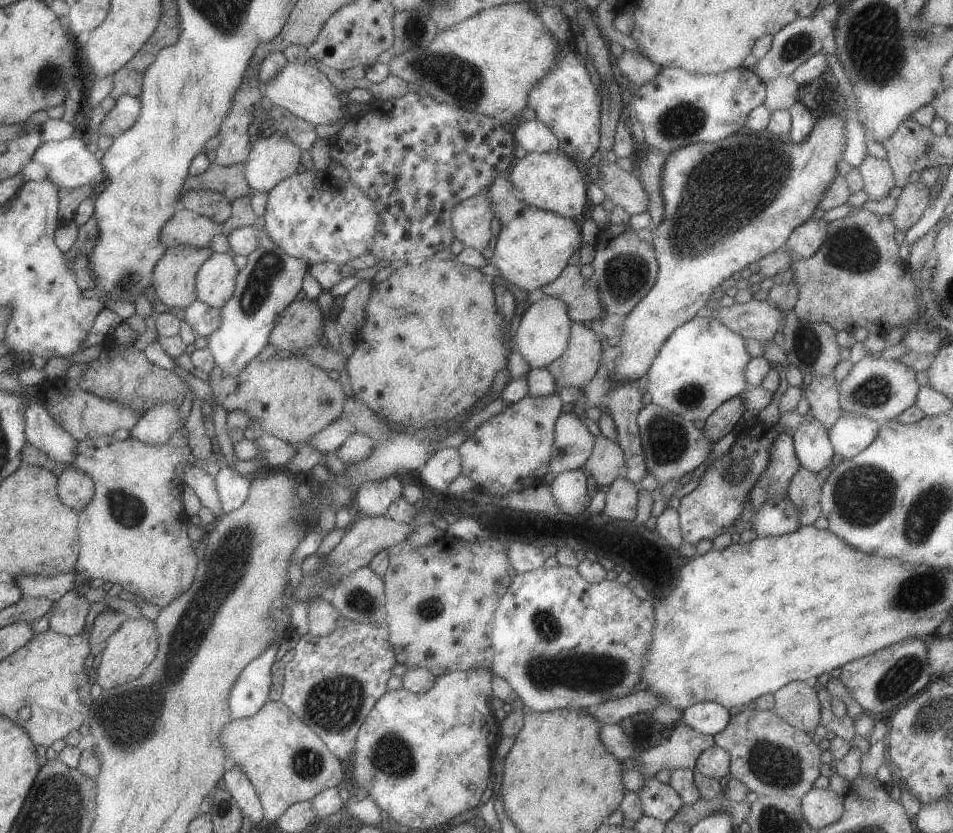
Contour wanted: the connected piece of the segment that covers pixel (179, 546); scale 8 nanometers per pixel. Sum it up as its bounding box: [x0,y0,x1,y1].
[69,435,198,609]

